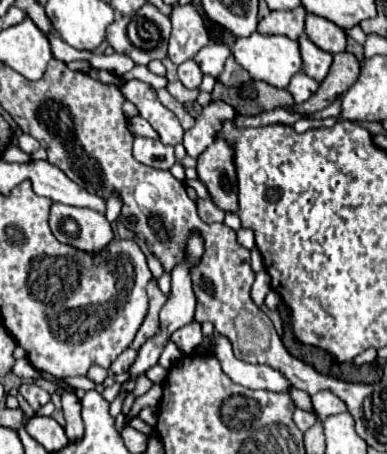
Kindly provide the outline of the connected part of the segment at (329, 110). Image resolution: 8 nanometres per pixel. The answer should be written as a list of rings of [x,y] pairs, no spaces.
[[[336,98],[330,106],[326,106],[324,110],[320,110],[316,114],[312,114],[310,118],[328,118],[328,116],[334,116],[334,118],[340,116],[340,98]]]

